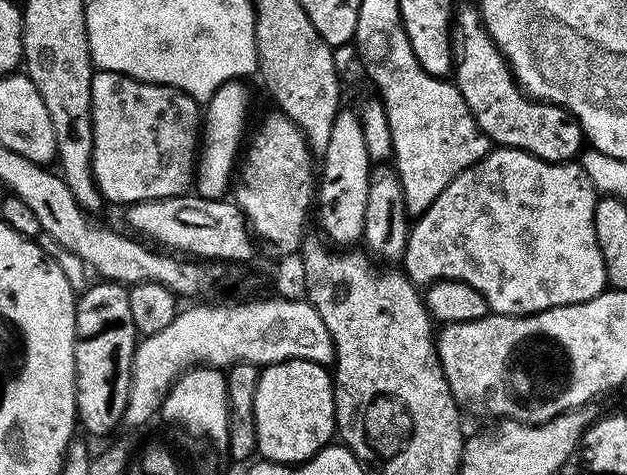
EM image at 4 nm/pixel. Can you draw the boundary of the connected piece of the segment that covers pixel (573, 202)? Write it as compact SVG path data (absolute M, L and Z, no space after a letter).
M509 146L489 149L486 157L463 170L445 188L442 196L438 196L438 200L434 200L434 204L430 204L428 211L419 215L411 223L408 243L402 259L403 273L407 274L411 282L417 284L440 282L443 278L470 284L470 288L474 288L488 301L488 309L493 314L511 314L513 316L541 314L544 310L554 309L555 306L569 306L570 304L582 304L586 300L594 300L594 296L603 294L608 286L606 264L602 264L602 252L598 252L598 236L594 236L594 208L597 197L597 190L592 186L591 180L587 178L582 166L575 161L547 162L525 150L511 150Z

